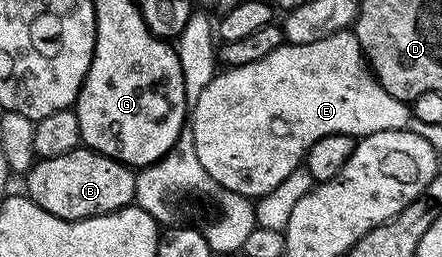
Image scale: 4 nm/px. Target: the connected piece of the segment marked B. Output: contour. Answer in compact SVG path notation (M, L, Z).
M79 146L68 154L60 154L60 158L39 159L33 164L24 176L24 192L32 202L36 202L36 206L48 210L48 214L56 214L56 218L83 220L131 207L135 203L135 173L135 169L127 164Z

